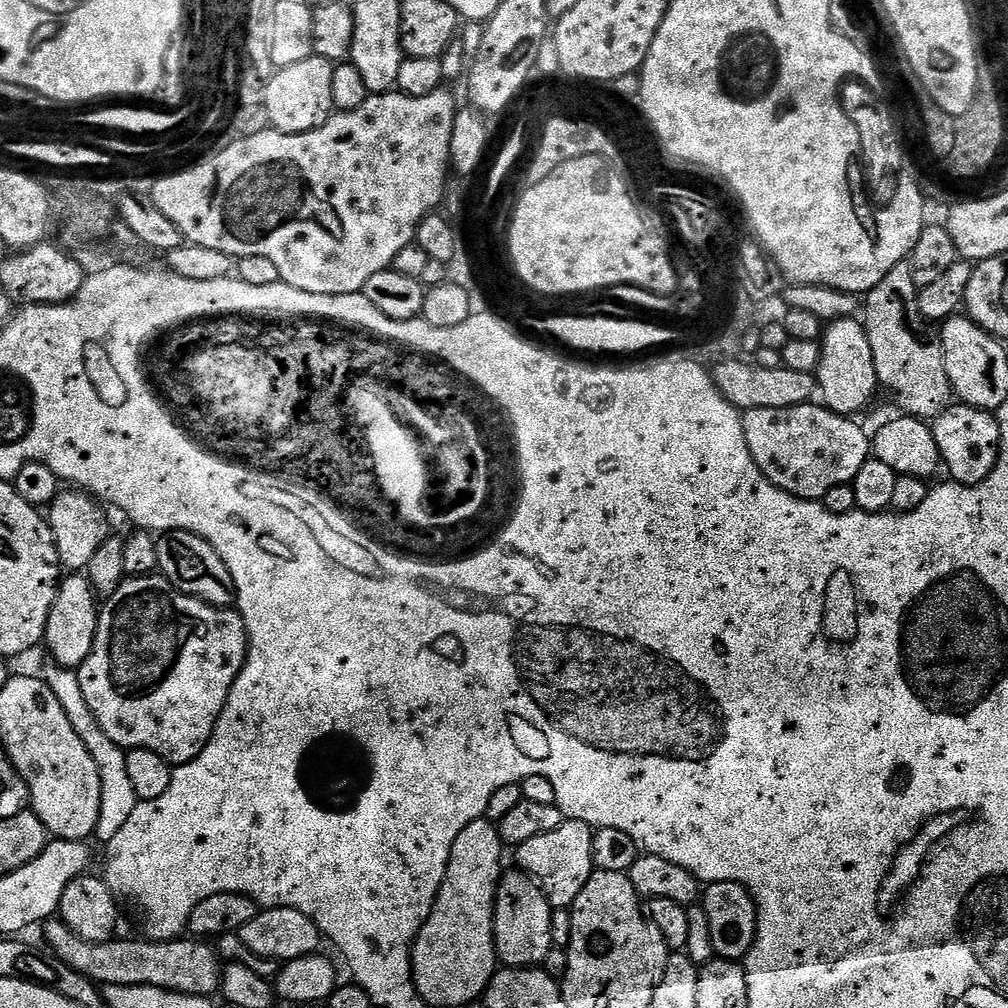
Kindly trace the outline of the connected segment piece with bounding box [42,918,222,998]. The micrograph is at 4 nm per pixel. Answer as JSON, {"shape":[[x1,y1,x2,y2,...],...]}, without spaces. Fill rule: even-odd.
{"shape":[[49,918,43,921,44,940,52,955,57,956,66,966,78,970,86,978,90,978,97,986,154,986,171,992,181,992,187,996,215,997,220,992,220,978,222,975,222,961,213,945,200,938,181,938,178,940,120,940,113,938,95,944,86,942,86,938,78,938,70,926,66,926,59,918]]}

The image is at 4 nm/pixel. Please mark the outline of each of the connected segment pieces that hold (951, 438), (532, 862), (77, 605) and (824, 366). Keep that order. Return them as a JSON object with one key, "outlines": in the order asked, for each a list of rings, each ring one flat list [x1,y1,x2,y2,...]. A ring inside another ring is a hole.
{"outlines":[[[953,403,937,416,931,425,943,467,957,484,977,484,994,470,1000,453,1000,427,995,415,983,412,981,408,971,408,969,404]],[[565,819,558,830,550,830,550,834,541,834,538,838,530,838,522,847,515,849,514,856,521,869,527,872,539,884,544,897,553,909,571,909,572,903,582,894,582,886,592,877,594,865,592,851,594,829,586,822]],[[68,574,61,579,42,641,43,647,48,647,48,652,52,655,51,663,57,664,59,668,73,670,78,670,84,665,86,658,90,658,90,650,94,646,100,610,97,594,87,575]],[[859,319,834,320,825,327,824,335,819,341,820,364,814,373,819,391,824,392,823,407,840,416,855,417,872,400,878,389,874,354,866,338,866,330]]]}

